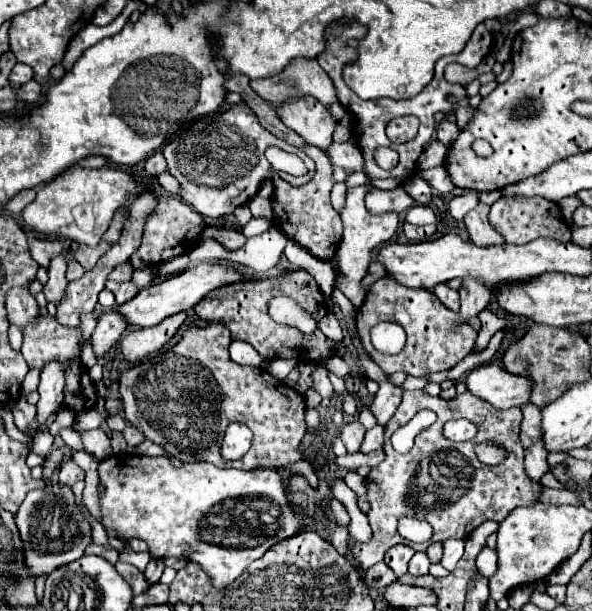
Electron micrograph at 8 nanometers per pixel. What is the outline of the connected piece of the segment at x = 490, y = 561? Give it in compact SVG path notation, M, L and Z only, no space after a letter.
M484 547L476 559L476 567L484 577L492 577L492 573L496 573L496 551L490 547Z

